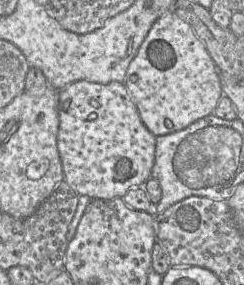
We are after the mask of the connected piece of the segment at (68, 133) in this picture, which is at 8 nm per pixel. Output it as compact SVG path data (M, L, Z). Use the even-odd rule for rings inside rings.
M84 80L73 82L59 90L58 111L57 147L64 181L79 195L89 196L91 199L122 198L131 188L142 187L152 178L157 137L143 124L123 83L100 84Z

